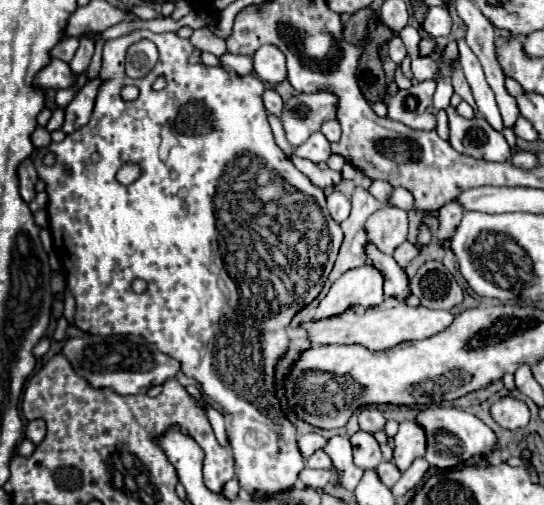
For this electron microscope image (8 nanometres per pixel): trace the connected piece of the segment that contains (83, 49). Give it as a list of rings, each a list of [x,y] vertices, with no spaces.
[[[82,38],[82,40],[80,40],[80,48],[76,50],[74,58],[72,58],[70,64],[68,64],[74,76],[80,76],[80,74],[88,68],[90,58],[92,58],[92,52],[94,52],[94,42],[88,40],[88,38]]]

